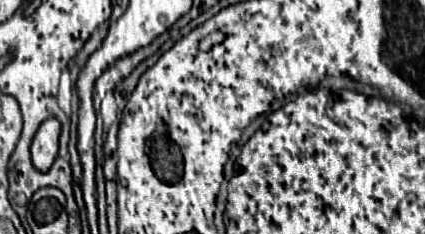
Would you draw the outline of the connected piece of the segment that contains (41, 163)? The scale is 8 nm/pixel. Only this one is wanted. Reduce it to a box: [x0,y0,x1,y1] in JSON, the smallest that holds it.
[30,118,60,172]

